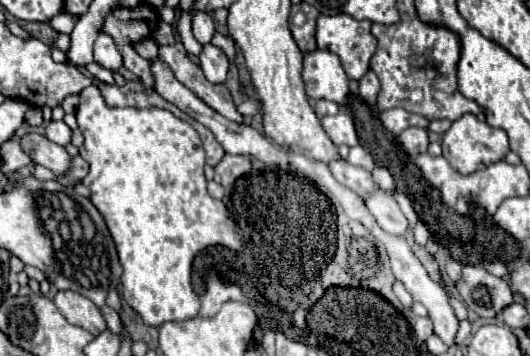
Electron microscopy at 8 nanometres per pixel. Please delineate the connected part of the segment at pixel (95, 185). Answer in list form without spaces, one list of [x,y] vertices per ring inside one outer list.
[[[88,86],[80,92],[80,104],[76,108],[76,118],[78,118],[78,128],[84,136],[84,144],[78,148],[80,150],[80,156],[88,162],[90,170],[86,174],[86,178],[82,180],[84,186],[90,188],[90,202],[98,208],[98,212],[102,214],[112,238],[114,238],[114,244],[118,248],[118,256],[120,256],[120,264],[124,268],[124,274],[122,274],[122,296],[124,300],[142,316],[142,320],[150,326],[160,326],[162,322],[168,322],[168,320],[188,320],[188,318],[194,318],[198,316],[198,310],[200,310],[200,298],[196,296],[196,292],[192,290],[192,282],[190,282],[190,272],[192,272],[192,260],[196,256],[196,252],[204,250],[206,246],[210,244],[222,244],[230,250],[238,250],[242,246],[242,236],[232,220],[232,216],[228,214],[226,216],[226,206],[222,200],[216,200],[208,194],[206,190],[206,176],[204,176],[204,148],[200,144],[200,138],[196,134],[196,130],[188,124],[188,122],[182,122],[178,120],[174,114],[166,112],[166,110],[160,110],[160,108],[150,108],[150,110],[140,110],[140,108],[112,108],[106,104],[102,92],[98,86]]]

